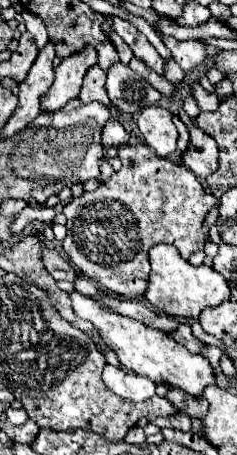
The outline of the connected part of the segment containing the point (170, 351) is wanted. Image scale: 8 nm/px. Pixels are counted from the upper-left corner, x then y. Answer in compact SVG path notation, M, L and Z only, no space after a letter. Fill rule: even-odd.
M72 291L70 299L72 299L74 313L80 319L88 319L96 327L96 331L100 333L104 343L118 355L118 361L126 369L132 369L138 375L150 377L154 383L166 381L166 383L170 383L170 387L180 387L192 397L200 397L206 385L216 383L214 371L212 371L208 359L202 355L190 353L186 347L176 343L168 333L150 329L144 323L138 323L136 319L130 319L126 315L118 315L116 311L110 311L110 307L102 307L102 303L98 303L96 299L92 299L88 295L82 295L78 291Z

